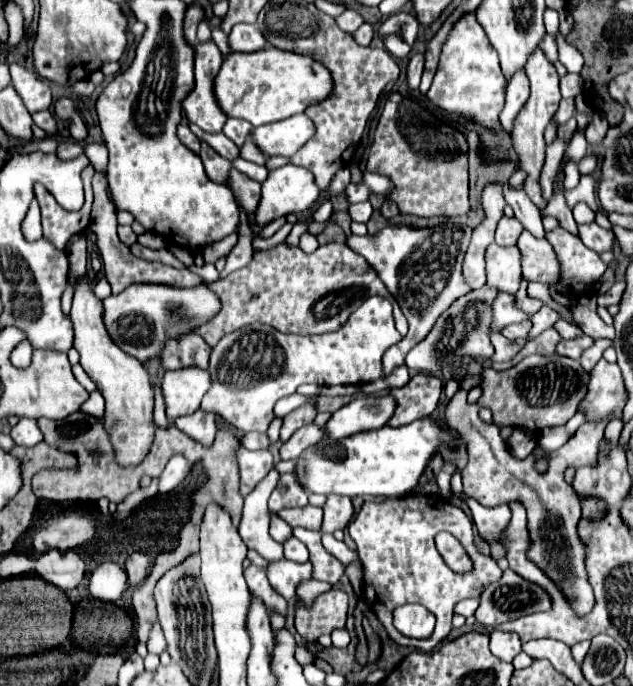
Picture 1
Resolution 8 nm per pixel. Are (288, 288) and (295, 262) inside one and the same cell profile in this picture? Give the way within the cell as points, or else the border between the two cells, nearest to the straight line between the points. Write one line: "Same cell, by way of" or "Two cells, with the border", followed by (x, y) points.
Same cell, by way of (290, 287)

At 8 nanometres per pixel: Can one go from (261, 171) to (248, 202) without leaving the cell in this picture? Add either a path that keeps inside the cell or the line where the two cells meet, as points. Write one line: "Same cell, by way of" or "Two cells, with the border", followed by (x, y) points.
Two cells, with the border (232, 166), (235, 167), (236, 170), (242, 171), (245, 175), (247, 175), (248, 178), (254, 179), (255, 181), (258, 181), (262, 184)

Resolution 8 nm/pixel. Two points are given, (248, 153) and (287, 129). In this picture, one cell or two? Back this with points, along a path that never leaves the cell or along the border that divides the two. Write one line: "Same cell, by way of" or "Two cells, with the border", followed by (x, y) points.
Two cells, with the border (248, 138), (251, 138), (251, 141), (253, 141), (253, 143), (261, 150), (261, 153), (263, 153), (263, 155), (265, 155), (266, 158)

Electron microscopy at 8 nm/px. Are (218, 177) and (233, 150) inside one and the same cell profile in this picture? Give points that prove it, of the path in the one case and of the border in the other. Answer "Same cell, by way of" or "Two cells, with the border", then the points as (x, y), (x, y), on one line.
Two cells, with the border (200, 140), (207, 142), (208, 146), (211, 146), (221, 157), (224, 157), (225, 159), (228, 159), (230, 162), (232, 162)

